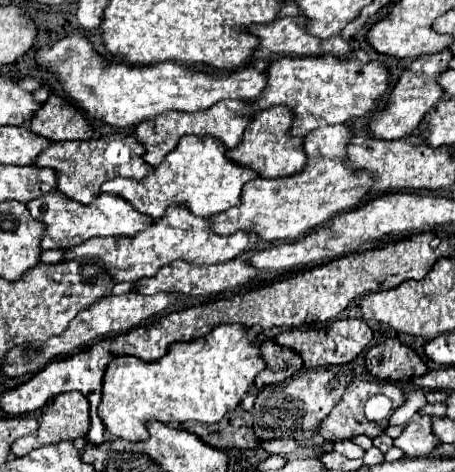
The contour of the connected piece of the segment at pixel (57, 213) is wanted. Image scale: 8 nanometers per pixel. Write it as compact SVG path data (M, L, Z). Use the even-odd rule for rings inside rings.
M52 192L50 196L40 196L26 206L36 220L46 224L46 234L42 238L44 250L74 248L94 236L132 236L134 232L142 232L142 228L150 228L152 220L152 216L142 216L142 212L134 212L134 208L126 204L126 200L112 194L100 194L98 200L94 200L92 204L78 204L76 200L70 200L60 192Z

